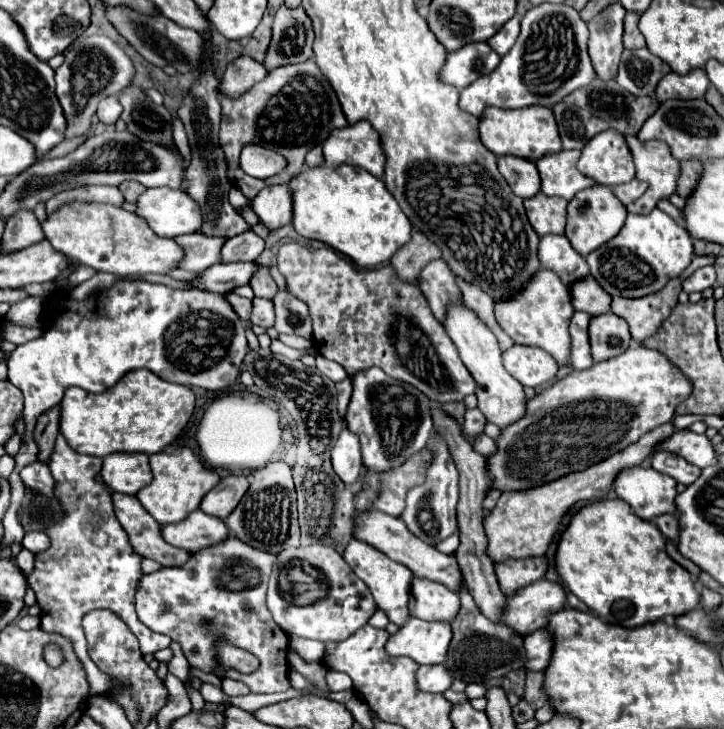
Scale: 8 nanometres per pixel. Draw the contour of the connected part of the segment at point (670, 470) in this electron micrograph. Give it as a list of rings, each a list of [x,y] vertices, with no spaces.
[[[656,453],[652,459],[652,467],[660,473],[666,473],[670,477],[674,477],[678,483],[682,485],[690,485],[696,481],[696,477],[700,475],[700,469],[690,465],[686,459],[674,455],[674,453]]]

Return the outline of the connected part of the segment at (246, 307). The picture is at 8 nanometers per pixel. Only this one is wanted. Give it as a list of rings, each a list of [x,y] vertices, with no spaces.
[[[228,293],[226,299],[228,299],[228,303],[232,305],[232,309],[238,313],[238,317],[242,321],[250,319],[250,313],[252,313],[252,301],[250,299],[244,299],[244,297],[236,295],[236,293]]]

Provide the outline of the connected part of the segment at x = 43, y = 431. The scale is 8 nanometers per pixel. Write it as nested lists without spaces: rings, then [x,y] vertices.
[[[58,407],[46,411],[46,415],[42,413],[38,417],[36,429],[34,429],[34,441],[38,447],[38,459],[42,463],[48,463],[50,453],[54,449],[54,439],[58,435]]]

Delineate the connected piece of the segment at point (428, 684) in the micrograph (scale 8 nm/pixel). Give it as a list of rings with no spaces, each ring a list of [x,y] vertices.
[[[424,665],[418,669],[416,685],[424,693],[444,693],[452,685],[452,675],[444,665]]]

